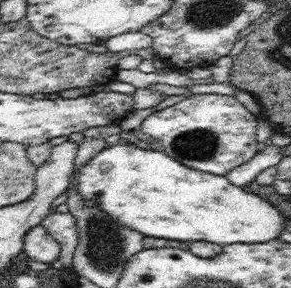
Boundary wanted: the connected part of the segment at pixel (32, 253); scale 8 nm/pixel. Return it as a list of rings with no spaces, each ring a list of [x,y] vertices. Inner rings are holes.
[[[42,224],[29,229],[24,236],[23,253],[28,259],[55,265],[60,252],[60,242],[56,241]]]

